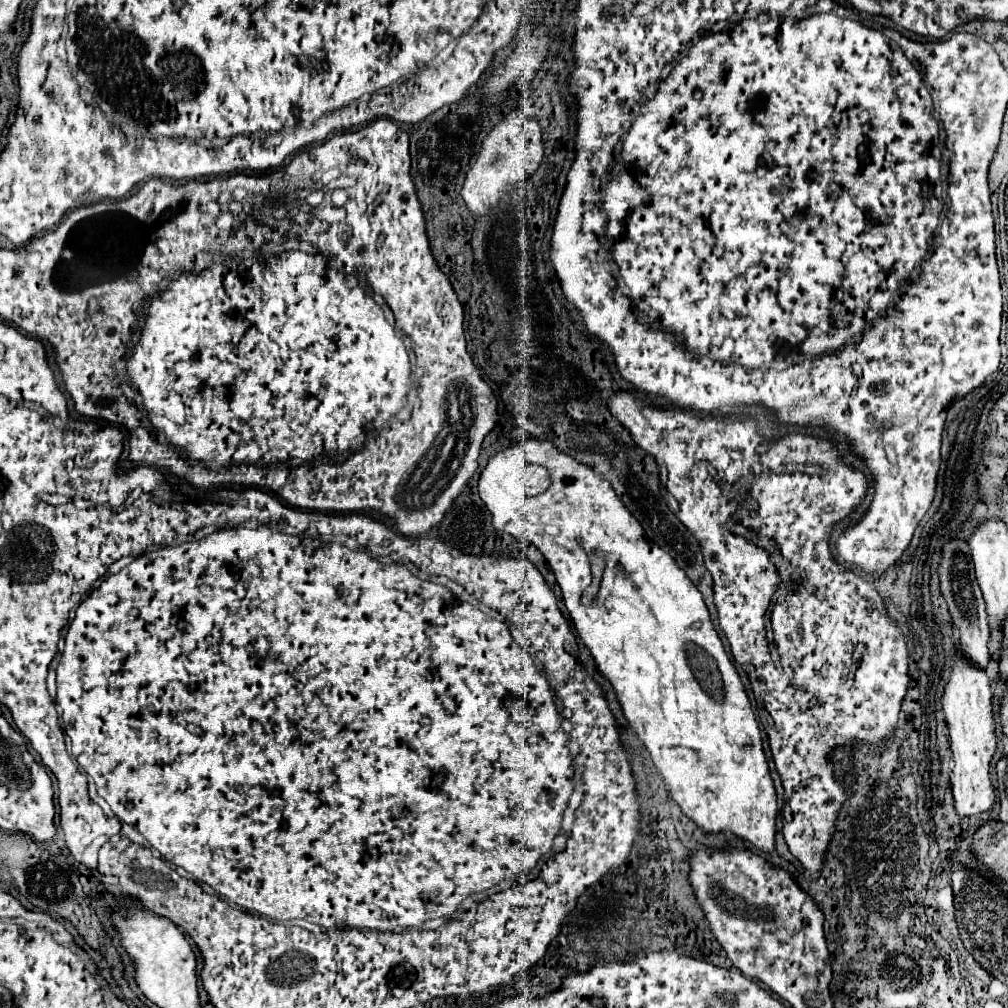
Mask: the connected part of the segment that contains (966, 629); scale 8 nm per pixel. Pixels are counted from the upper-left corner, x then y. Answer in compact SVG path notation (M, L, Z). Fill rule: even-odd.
M954 539L954 541L948 541L946 547L942 549L940 589L942 589L942 595L948 603L954 629L958 629L958 647L960 647L960 651L964 651L964 659L970 659L970 663L976 665L978 669L988 669L990 629L988 629L988 619L986 619L986 605L982 601L982 593L976 583L974 563L972 563L970 547L966 541Z

